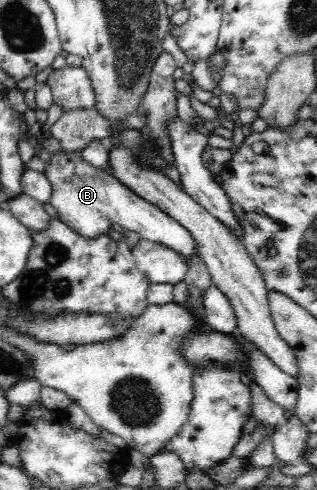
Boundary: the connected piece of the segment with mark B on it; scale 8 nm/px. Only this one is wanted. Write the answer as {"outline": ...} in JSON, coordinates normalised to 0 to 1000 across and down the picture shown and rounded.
{"outline":[[[189,304],[155,312],[136,353],[161,376],[161,402],[151,412],[177,427],[180,443],[259,484],[312,484],[344,473],[360,455],[372,455],[394,469],[438,476],[442,488],[517,496],[527,504],[555,508],[558,516],[590,531],[603,520],[621,520],[621,500],[609,494],[596,469],[461,406],[401,386],[347,345],[331,349],[293,341],[265,324],[259,304]]]}

